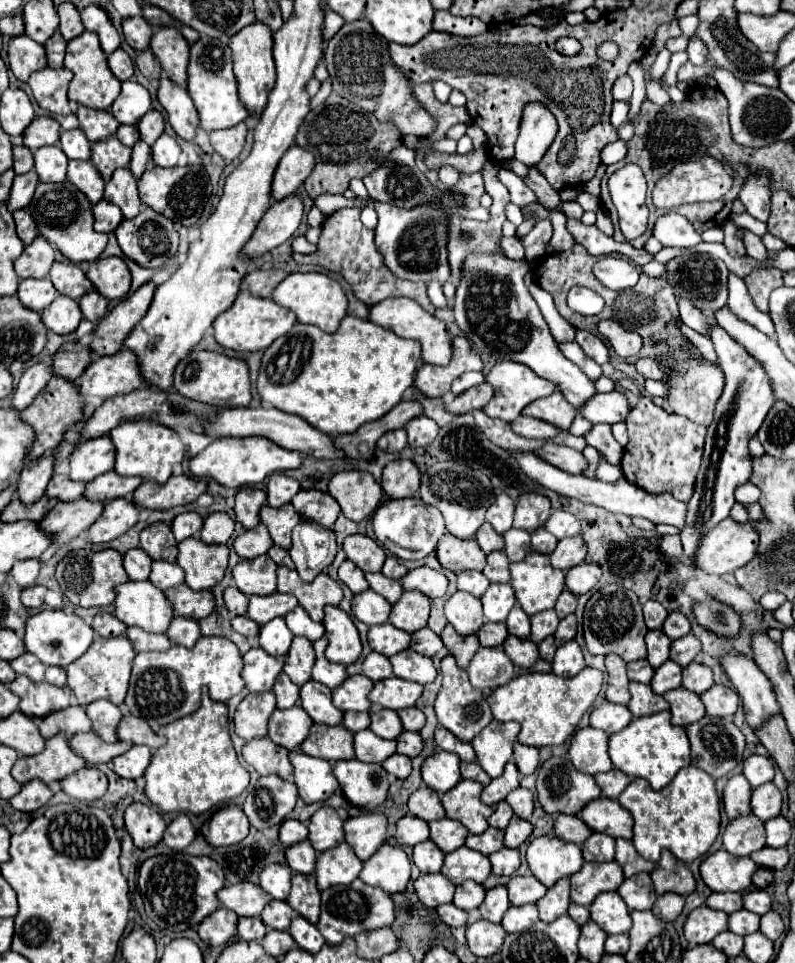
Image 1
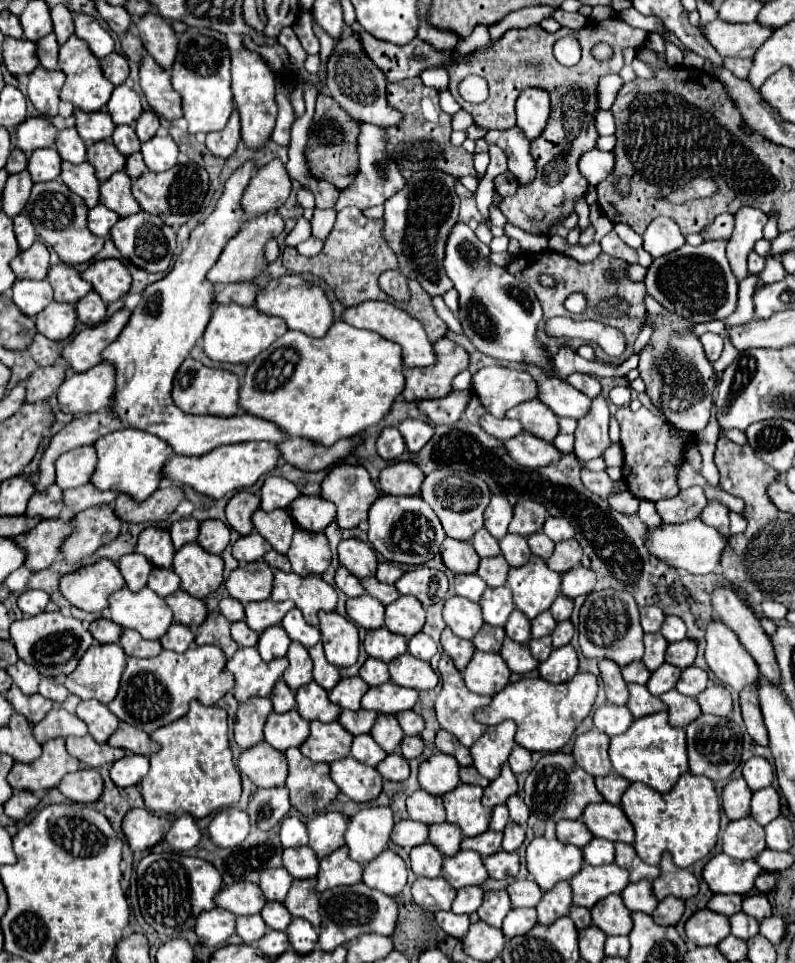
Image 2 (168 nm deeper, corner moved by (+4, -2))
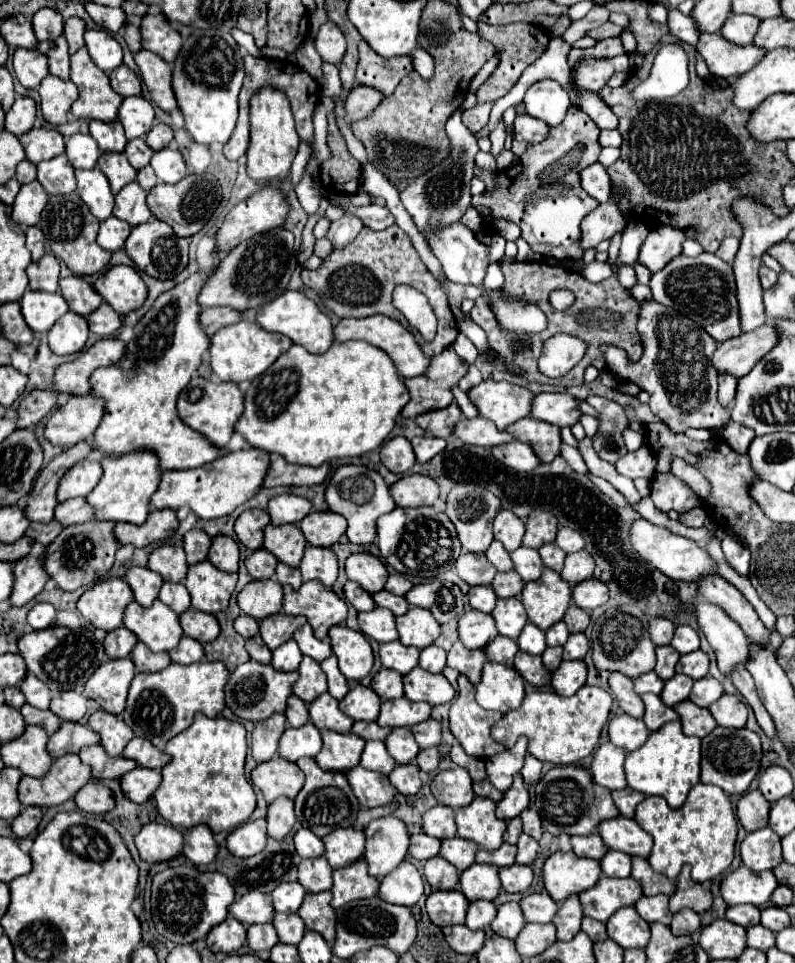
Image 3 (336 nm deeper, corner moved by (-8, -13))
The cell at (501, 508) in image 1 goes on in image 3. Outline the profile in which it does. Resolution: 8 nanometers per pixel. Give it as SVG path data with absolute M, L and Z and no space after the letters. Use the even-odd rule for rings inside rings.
M505 509L499 511L493 521L493 531L495 531L495 539L501 541L509 553L521 547L525 527L523 521L517 515L513 515L513 511L505 511Z

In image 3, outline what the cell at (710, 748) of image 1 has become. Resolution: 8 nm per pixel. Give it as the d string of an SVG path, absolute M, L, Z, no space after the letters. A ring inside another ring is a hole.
M715 727L707 737L703 737L701 783L713 783L721 787L727 795L743 795L759 771L759 761L761 761L761 741L757 733L749 731L747 727L741 729Z

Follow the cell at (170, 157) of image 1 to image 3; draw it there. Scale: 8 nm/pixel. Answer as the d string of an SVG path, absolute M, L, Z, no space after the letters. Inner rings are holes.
M169 147L153 153L151 167L155 169L155 175L163 183L177 183L187 175L187 165L183 161L183 155L177 149Z

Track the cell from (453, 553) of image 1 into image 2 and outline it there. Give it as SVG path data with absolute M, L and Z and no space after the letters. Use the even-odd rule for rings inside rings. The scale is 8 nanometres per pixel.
M445 538L443 544L441 544L441 558L443 558L443 564L453 574L473 574L473 572L477 572L479 556L477 556L471 542Z

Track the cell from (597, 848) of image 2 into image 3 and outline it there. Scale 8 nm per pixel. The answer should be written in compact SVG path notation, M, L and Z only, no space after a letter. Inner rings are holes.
M609 851L601 859L601 869L607 877L629 877L631 875L631 855Z

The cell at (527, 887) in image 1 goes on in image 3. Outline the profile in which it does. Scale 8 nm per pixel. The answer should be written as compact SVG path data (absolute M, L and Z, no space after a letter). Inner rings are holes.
M547 891L531 893L531 895L523 897L519 905L529 923L551 923L551 919L555 917L555 913L559 909L559 905L549 897Z

